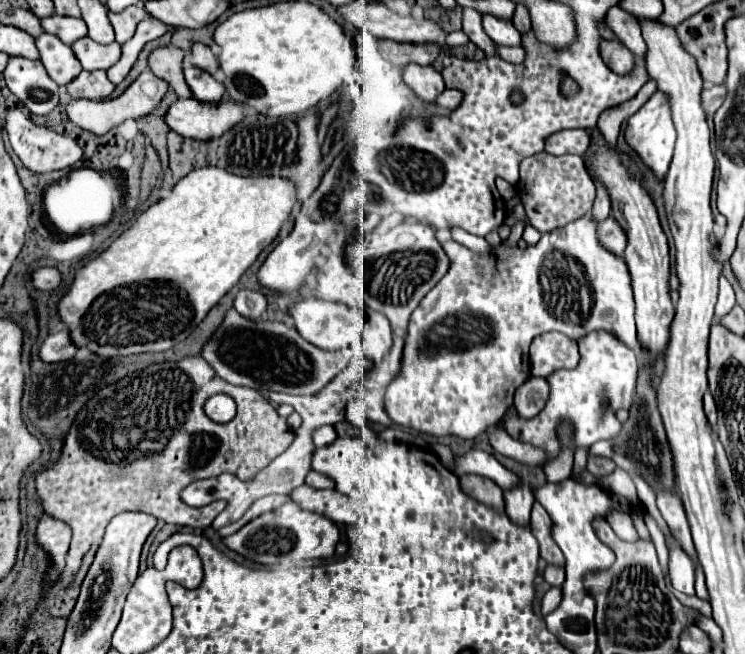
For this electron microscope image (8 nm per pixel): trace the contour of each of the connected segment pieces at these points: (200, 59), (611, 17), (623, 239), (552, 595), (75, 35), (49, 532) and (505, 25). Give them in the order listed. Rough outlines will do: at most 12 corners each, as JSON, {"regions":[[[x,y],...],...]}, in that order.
{"regions":[[[193,44],[191,60],[213,76],[219,72],[219,58],[209,46]],[[609,8],[605,22],[637,56],[647,58],[647,46],[637,20]],[[615,216],[599,224],[599,240],[615,254],[623,254],[627,232]],[[551,588],[543,596],[543,616],[559,606],[561,588]],[[53,14],[41,18],[45,32],[69,46],[87,34],[81,18]],[[45,514],[37,540],[55,566],[47,578],[55,580],[65,568],[71,528]],[[484,14],[487,35],[499,46],[519,46],[511,20]]]}

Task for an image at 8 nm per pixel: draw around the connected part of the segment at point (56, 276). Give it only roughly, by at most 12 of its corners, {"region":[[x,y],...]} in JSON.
{"region":[[37,268],[33,284],[39,290],[55,290],[61,284],[57,268]]}

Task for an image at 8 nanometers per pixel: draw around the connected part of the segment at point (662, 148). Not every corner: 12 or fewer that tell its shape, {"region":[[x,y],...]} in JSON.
{"region":[[655,92],[631,118],[627,144],[663,178],[677,130]]}

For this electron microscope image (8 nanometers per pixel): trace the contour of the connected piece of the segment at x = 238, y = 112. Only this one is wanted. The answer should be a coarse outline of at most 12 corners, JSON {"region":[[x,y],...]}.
{"region":[[177,100],[165,122],[191,140],[227,134],[245,106]]}

